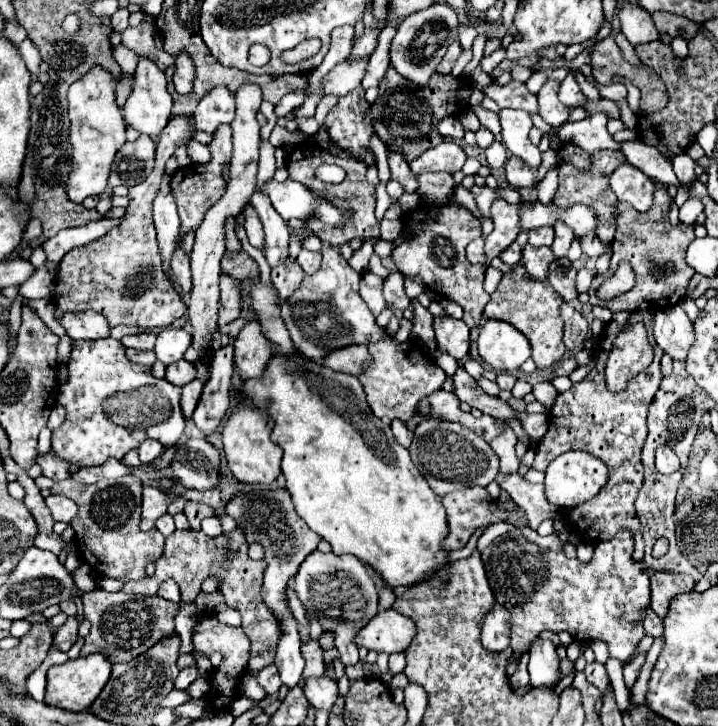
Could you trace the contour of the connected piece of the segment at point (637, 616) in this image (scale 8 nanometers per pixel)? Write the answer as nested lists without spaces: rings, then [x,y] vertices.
[[[516,527],[510,533],[494,539],[488,547],[488,559],[498,559],[500,565],[508,567],[486,567],[486,577],[490,589],[494,591],[496,603],[506,607],[511,613],[511,643],[514,649],[514,661],[508,665],[508,675],[514,673],[516,659],[528,651],[528,645],[542,631],[568,631],[576,641],[604,641],[610,649],[610,655],[622,663],[632,655],[640,639],[644,637],[642,611],[648,607],[650,599],[650,573],[642,561],[632,559],[634,539],[630,531],[620,531],[614,539],[594,545],[594,555],[588,563],[578,559],[568,559],[562,549],[562,541],[556,535],[538,535],[530,527]]]

